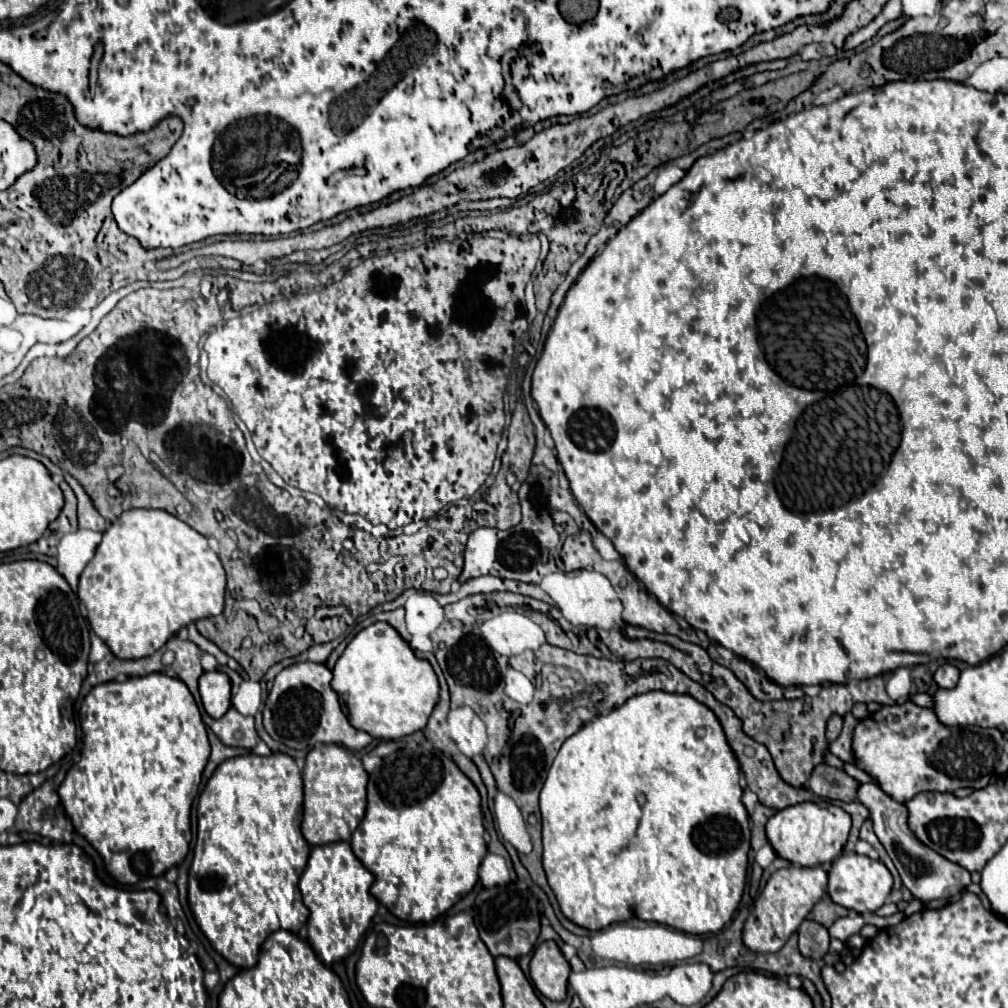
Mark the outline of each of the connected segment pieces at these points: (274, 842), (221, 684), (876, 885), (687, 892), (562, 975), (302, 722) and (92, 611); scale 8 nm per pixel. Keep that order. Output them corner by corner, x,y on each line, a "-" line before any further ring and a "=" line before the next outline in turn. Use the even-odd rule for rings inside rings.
273,753
269,757
241,755
223,761
207,781
197,805
197,845
189,871
189,907
213,949
231,965
251,969
259,945
277,929
297,933
309,917
301,901
299,877
307,867
309,845
301,833
303,783
293,757
=
207,671
199,677
199,695
205,711
215,719
231,707
231,681
221,671
=
845,853
833,861
833,867
829,871
827,891
831,899
837,905
843,905
845,909
851,909
855,913
873,913
887,901
891,887
893,887
893,877
881,861
873,861
857,853
=
649,691
649,693
641,693
627,699
621,707
613,709
609,715
595,717
589,725
581,727
575,735
571,735
563,743
541,789
543,869
563,915
575,925
593,929
593,931
609,927
611,923
627,921
631,917
669,925
677,931
691,933
691,935
717,933
719,929
723,929
731,921
741,901
745,875
747,875
747,853
749,853
751,829
749,829
747,809
741,803
743,787
745,787
743,773
739,773
739,763
735,761
735,755
731,753
727,739
723,737
723,729
719,721
715,721
715,713
711,713
711,709
707,709
705,705
699,705
699,701
695,701
693,697
667,693
667,691
-
697,727
705,727
707,735
695,737
=
543,941
529,963
529,977
537,991
551,1001
563,1001
567,995
567,977
571,973
555,941
=
311,661
289,665
275,677
273,689
265,701
263,725
275,741
293,749
313,749
317,743
335,743
355,753
373,741
369,733
351,727
341,711
337,693
331,689
331,671
323,663
=
161,509
123,511
103,533
95,557
79,577
79,599
87,607
91,629
119,659
141,659
161,649
181,627
223,611
225,571
207,537

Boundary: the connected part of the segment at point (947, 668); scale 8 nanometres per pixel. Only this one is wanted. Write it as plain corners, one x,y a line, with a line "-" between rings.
949,662
941,665
941,667
935,671
935,675
933,675
935,683
937,683
939,687
943,687
943,689
953,689
953,687
957,685
959,677
960,670

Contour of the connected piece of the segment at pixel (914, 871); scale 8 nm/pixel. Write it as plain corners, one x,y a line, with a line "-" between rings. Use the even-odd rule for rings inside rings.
861,783
857,787
857,801
861,801
869,809
871,821
875,827
875,835
879,837
879,841
887,849
889,857
893,859
893,863
895,863
895,867
903,879
903,885
913,893
913,897
921,899
923,903
933,901
933,899
947,899
951,895
961,893
961,889
971,883
971,875
967,869
963,869
957,863
947,861
945,857
941,857
933,849
927,849
927,845
923,845
907,829
907,807
903,803
887,797
873,783

